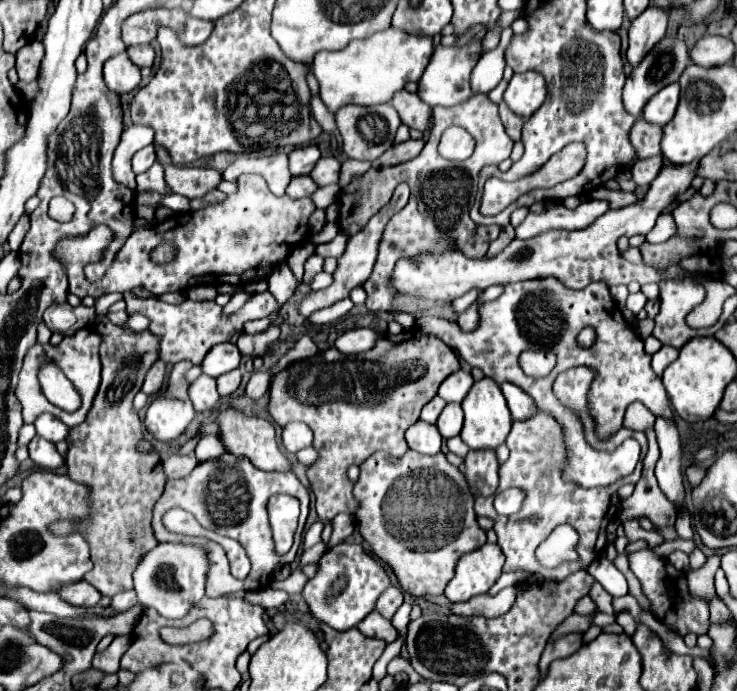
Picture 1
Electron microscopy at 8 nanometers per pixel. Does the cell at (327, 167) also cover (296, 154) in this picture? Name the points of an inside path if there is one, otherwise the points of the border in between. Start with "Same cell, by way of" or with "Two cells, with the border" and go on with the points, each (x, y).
Two cells, with the border (310, 175), (312, 173), (312, 170), (314, 170), (314, 168), (316, 167), (318, 160), (320, 160), (320, 158), (323, 155)

